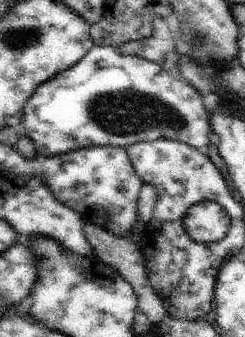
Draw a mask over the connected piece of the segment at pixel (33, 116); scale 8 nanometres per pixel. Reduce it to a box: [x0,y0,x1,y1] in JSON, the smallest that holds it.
[20,46,208,157]

